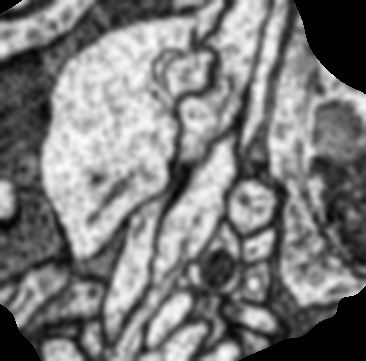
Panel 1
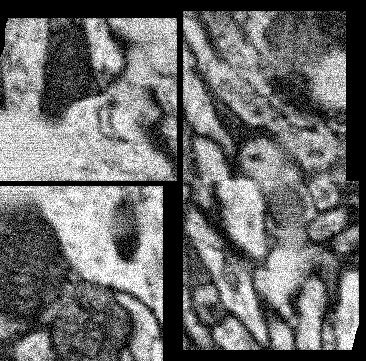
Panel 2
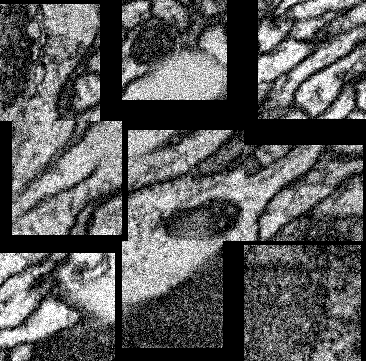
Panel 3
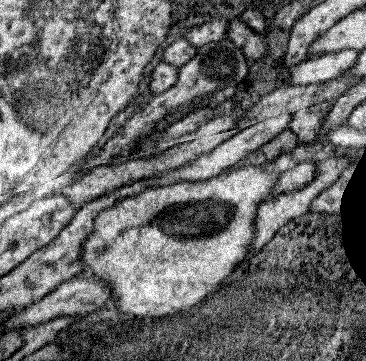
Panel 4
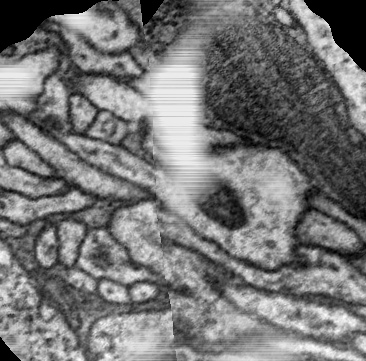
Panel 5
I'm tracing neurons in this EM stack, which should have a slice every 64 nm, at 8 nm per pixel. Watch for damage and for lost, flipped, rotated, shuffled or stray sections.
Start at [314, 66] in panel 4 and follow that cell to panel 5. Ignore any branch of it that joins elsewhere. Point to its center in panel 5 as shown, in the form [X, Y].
[16, 153]

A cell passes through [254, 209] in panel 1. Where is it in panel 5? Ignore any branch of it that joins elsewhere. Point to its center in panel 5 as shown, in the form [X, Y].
[140, 292]

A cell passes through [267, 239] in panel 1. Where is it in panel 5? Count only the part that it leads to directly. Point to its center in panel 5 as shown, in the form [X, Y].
[110, 290]

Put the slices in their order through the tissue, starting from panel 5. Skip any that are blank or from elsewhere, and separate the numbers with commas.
5, 4, 3, 2, 1

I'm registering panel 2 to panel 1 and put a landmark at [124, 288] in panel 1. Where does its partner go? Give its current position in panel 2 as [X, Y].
[232, 284]

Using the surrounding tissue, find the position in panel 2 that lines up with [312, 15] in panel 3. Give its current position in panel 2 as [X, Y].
[306, 341]

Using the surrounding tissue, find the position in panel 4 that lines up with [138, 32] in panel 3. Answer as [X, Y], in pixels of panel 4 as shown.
[204, 51]

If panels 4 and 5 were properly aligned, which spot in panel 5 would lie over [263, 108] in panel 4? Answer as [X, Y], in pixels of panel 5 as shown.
[109, 195]

